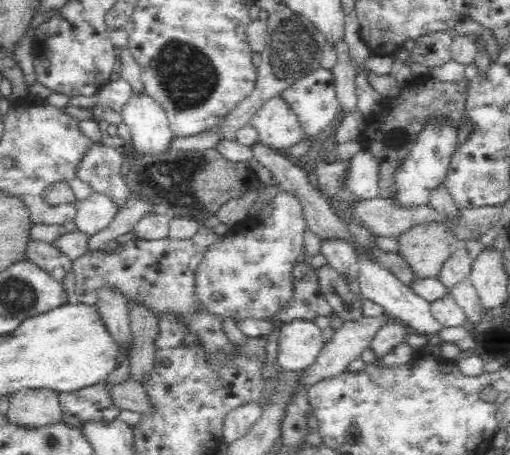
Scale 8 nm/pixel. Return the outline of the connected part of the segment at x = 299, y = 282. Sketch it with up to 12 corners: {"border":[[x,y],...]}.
{"border":[[295,263],[295,295],[267,321],[333,319],[320,269]]}

